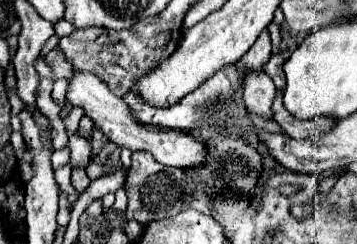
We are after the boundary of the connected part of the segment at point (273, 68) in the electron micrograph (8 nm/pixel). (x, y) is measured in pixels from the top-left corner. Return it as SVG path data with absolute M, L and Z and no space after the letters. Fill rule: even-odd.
M271 55L271 59L265 65L265 73L275 81L277 89L285 89L286 77L283 72L283 55Z

